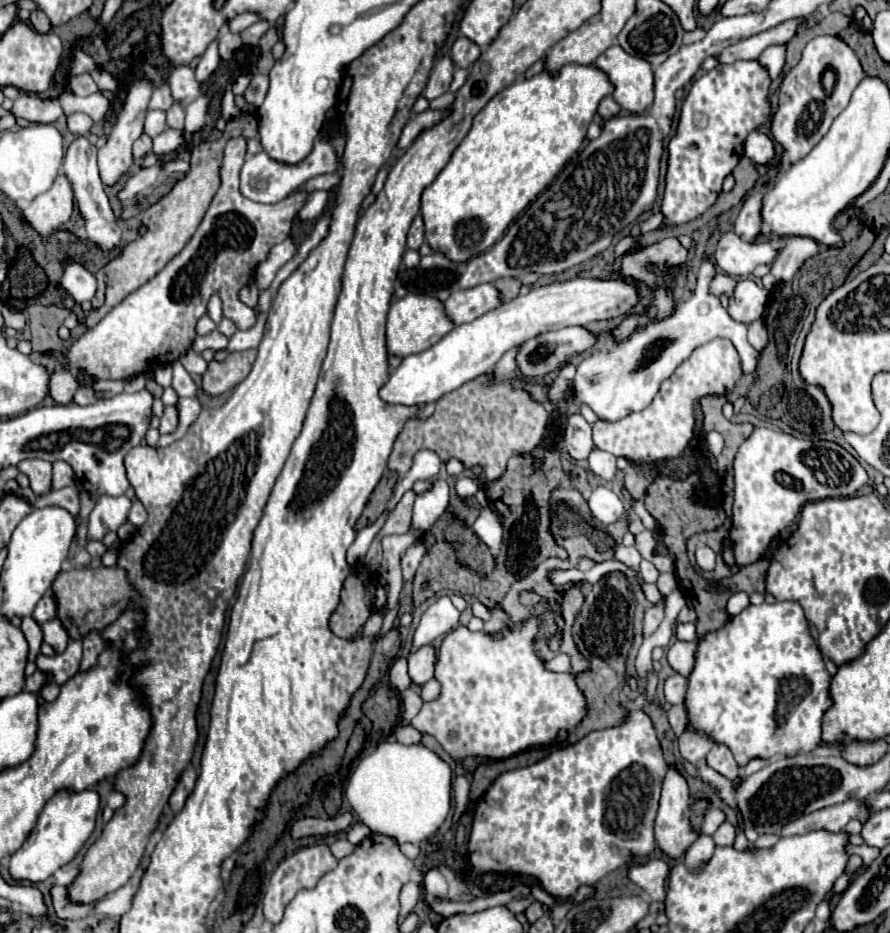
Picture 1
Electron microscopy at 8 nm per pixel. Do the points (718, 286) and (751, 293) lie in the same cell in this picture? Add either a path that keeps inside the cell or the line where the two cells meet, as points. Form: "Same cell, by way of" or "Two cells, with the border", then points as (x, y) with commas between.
Two cells, with the border (729, 299), (733, 297), (733, 294), (735, 293), (735, 288), (737, 287), (737, 284), (739, 284), (740, 279)

